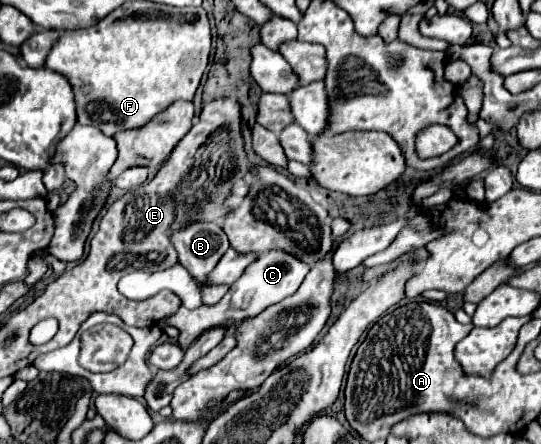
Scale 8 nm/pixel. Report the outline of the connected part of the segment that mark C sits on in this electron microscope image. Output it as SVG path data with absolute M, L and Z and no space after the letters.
M276 248L268 250L268 252L260 254L244 270L244 274L230 286L230 290L226 292L226 296L218 304L214 304L214 306L200 306L196 310L189 310L181 306L172 318L161 320L157 325L161 330L164 330L166 326L176 326L180 330L178 344L186 350L192 344L192 340L198 334L202 334L204 330L208 330L212 326L226 324L226 322L240 322L240 320L244 320L248 316L256 316L264 308L268 308L272 304L278 304L280 300L292 296L298 290L298 286L302 284L302 280L306 278L308 272L310 272L310 266L304 264L300 258L296 258L296 256L288 254L288 252L278 252Z

